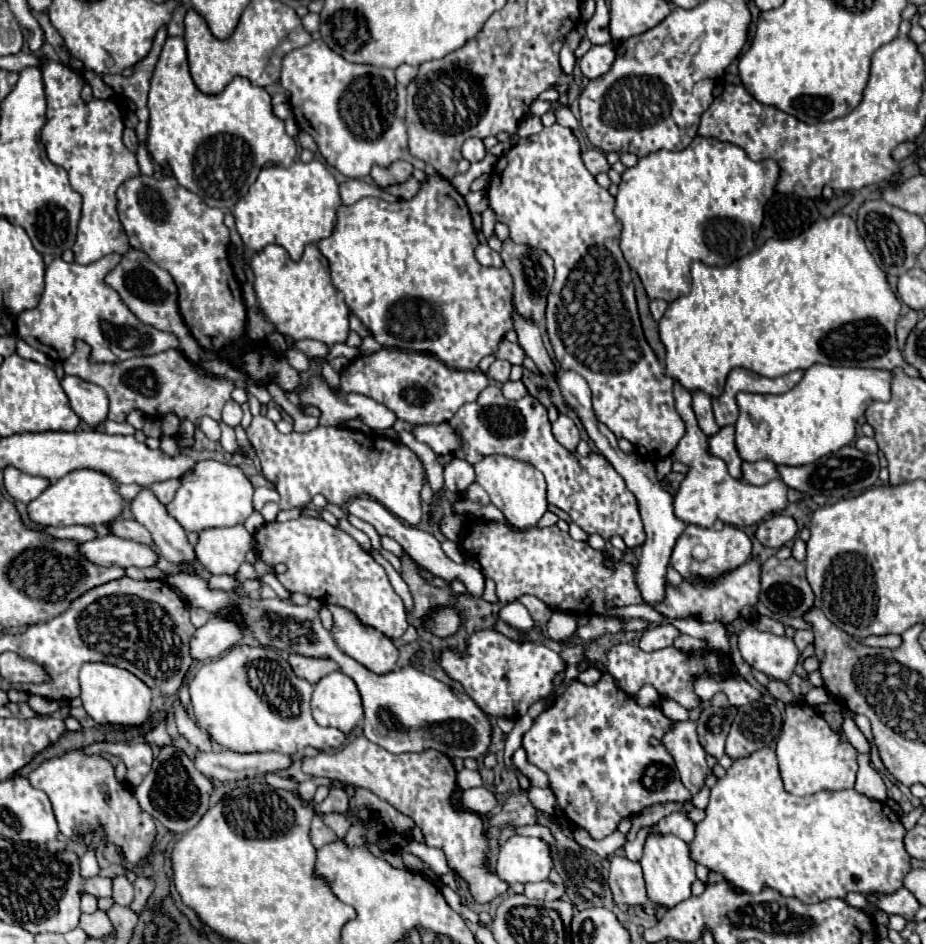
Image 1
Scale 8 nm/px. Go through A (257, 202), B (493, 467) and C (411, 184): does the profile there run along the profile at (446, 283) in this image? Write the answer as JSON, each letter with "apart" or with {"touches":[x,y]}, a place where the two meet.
{"A":{"touches":[333,226]},"B":"apart","C":{"touches":[413,196]}}

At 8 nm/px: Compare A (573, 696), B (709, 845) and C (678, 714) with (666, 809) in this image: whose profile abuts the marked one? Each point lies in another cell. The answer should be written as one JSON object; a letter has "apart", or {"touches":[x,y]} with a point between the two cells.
{"A":{"touches":[655,804]},"B":"apart","C":"apart"}

